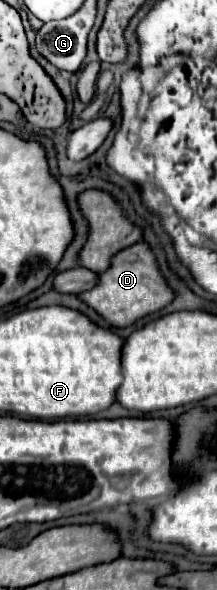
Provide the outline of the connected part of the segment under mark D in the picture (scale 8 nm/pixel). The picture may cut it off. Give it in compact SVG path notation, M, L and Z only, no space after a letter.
M138 242L118 252L112 260L112 266L100 274L98 286L92 288L90 292L80 294L80 298L96 312L100 312L112 326L124 328L168 306L176 298L176 292L168 286L168 282L160 274L156 256L152 254L150 246L146 242Z

